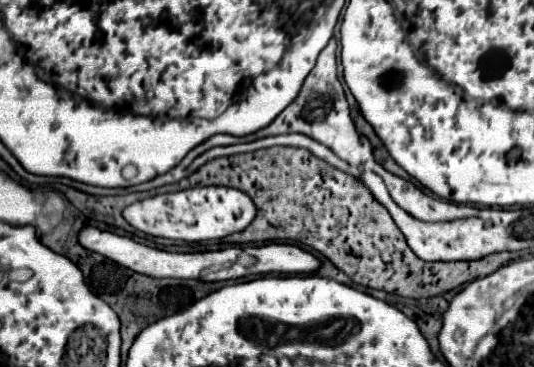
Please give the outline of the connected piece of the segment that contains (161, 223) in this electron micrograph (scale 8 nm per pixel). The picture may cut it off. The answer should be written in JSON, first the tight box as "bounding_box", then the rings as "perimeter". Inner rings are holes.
{"bounding_box":[123,187,255,241],"perimeter":[[[195,187],[137,201],[125,207],[123,217],[129,225],[153,237],[179,241],[205,241],[243,231],[255,219],[255,205],[247,195],[243,195],[239,189],[233,187]]]}

